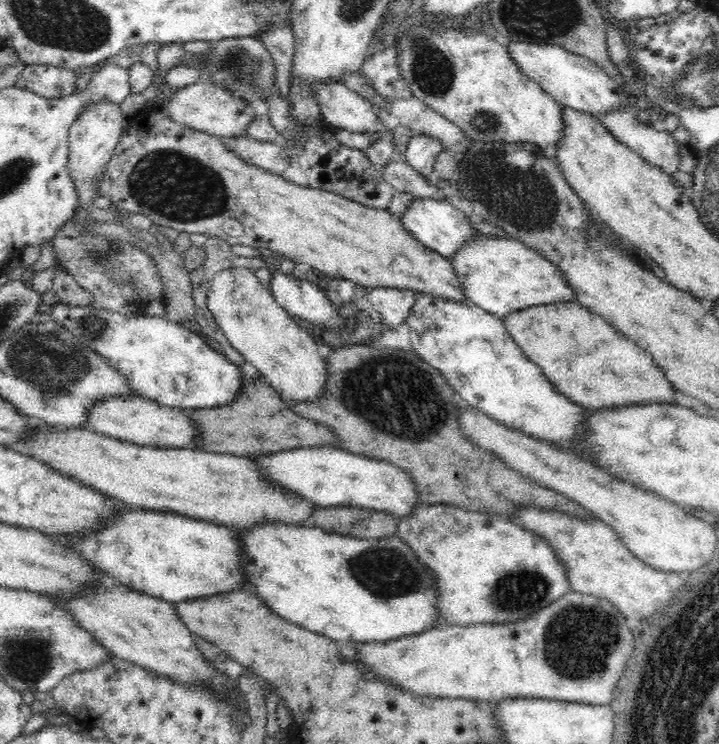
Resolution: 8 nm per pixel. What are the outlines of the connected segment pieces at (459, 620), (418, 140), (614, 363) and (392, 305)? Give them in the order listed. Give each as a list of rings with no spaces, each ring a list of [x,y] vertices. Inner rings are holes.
[[[440,503],[436,504],[420,504],[414,508],[412,514],[408,514],[406,518],[400,519],[395,534],[412,547],[412,551],[416,553],[418,561],[424,563],[424,567],[428,567],[436,579],[436,587],[438,587],[438,604],[436,607],[440,609],[440,624],[441,626],[460,625],[468,626],[473,624],[508,624],[534,616],[541,608],[546,608],[549,604],[552,604],[555,600],[558,600],[561,596],[569,593],[570,579],[568,579],[568,571],[564,567],[564,563],[560,561],[560,557],[554,553],[553,547],[548,544],[546,539],[542,539],[540,535],[530,532],[526,527],[520,526],[520,524],[512,524],[512,522],[506,522],[507,518],[501,515],[492,515],[490,513],[481,513],[478,511],[468,511],[462,507],[455,507],[452,505],[444,505]],[[454,526],[464,526],[463,532],[457,532]]]
[[[425,134],[413,135],[405,151],[405,162],[422,173],[426,180],[433,182],[436,179],[434,162],[442,150],[442,143],[437,138]]]
[[[555,301],[542,306],[530,306],[504,316],[503,322],[507,332],[522,349],[522,353],[542,369],[542,373],[554,385],[556,392],[562,393],[571,402],[583,408],[598,410],[651,403],[676,404],[675,386],[666,378],[650,351],[640,348],[640,345],[626,335],[620,334],[609,321],[584,305]]]
[[[368,288],[365,292],[375,312],[379,312],[384,328],[396,329],[406,323],[416,303],[412,291],[394,288]]]

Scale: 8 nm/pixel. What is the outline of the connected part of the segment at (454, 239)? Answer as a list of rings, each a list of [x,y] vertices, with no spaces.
[[[416,198],[412,204],[408,205],[410,208],[404,210],[404,214],[398,215],[404,229],[408,229],[420,243],[445,257],[454,257],[462,246],[466,246],[470,240],[474,240],[474,236],[479,234],[478,230],[472,227],[472,220],[478,219],[470,211],[464,213],[447,200]]]

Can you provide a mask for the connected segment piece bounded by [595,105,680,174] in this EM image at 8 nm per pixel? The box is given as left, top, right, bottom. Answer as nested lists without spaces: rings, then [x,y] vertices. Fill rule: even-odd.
[[[628,105],[619,108],[617,111],[614,109],[604,114],[598,113],[595,117],[612,136],[615,136],[620,142],[629,146],[652,166],[658,167],[668,174],[678,171],[680,166],[679,145],[672,136],[672,132],[662,129],[660,125],[648,126],[638,121],[636,119],[637,110],[638,108]]]

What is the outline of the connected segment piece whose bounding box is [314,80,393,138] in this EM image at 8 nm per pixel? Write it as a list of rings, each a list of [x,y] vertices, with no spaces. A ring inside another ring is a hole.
[[[326,80],[326,84],[316,86],[314,91],[326,124],[350,132],[379,132],[381,138],[393,136],[393,131],[378,117],[380,107],[342,82]]]

